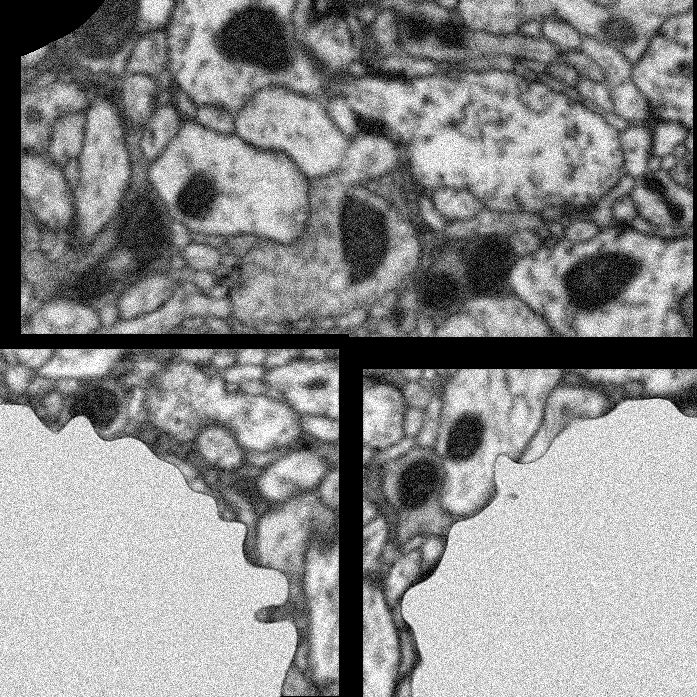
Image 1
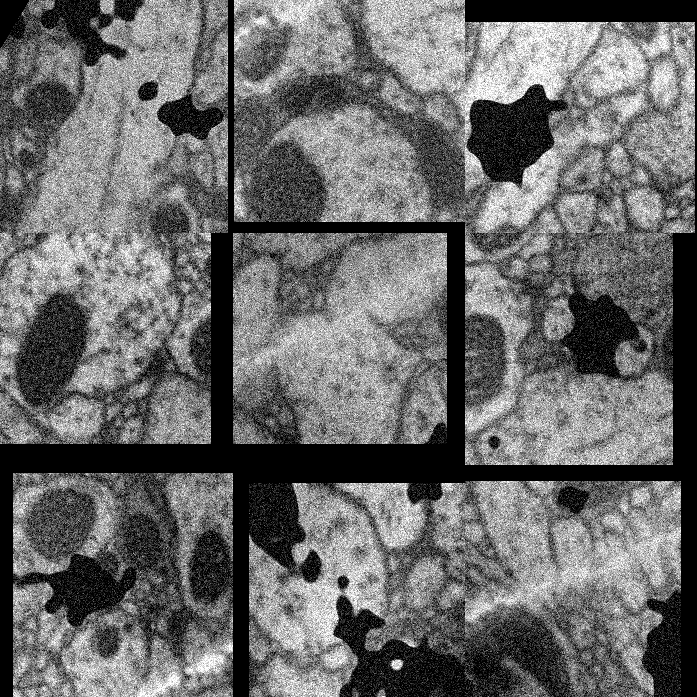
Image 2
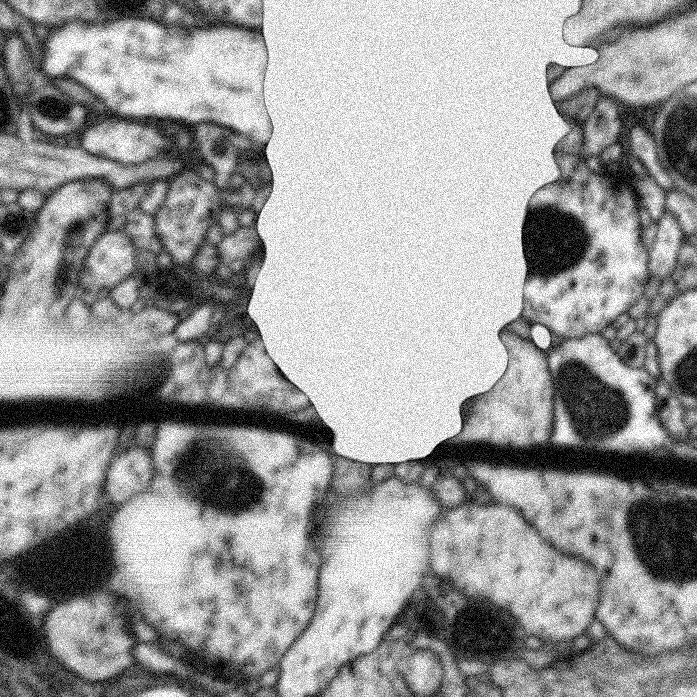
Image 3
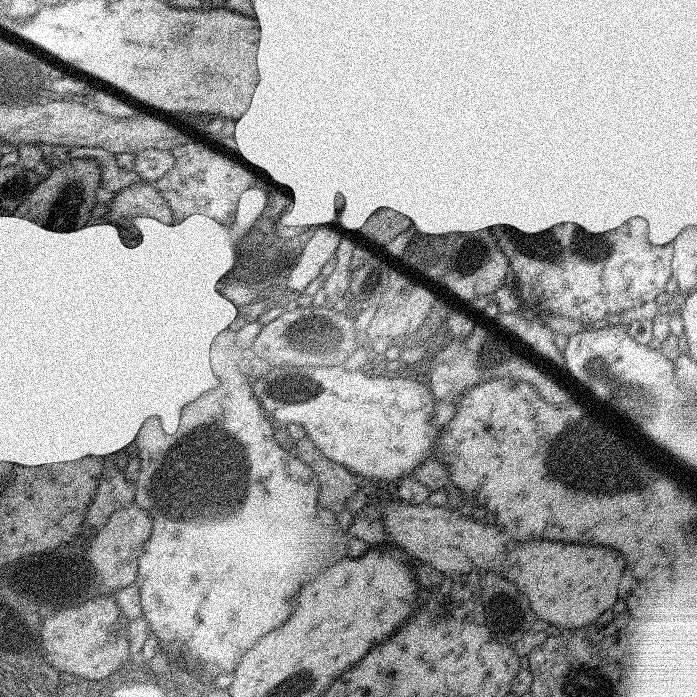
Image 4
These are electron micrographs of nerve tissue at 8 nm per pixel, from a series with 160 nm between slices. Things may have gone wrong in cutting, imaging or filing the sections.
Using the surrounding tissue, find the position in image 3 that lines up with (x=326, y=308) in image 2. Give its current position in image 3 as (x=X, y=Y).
(x=470, y=514)

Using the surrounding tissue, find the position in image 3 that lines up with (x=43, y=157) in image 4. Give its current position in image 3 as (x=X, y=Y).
(x=27, y=200)

